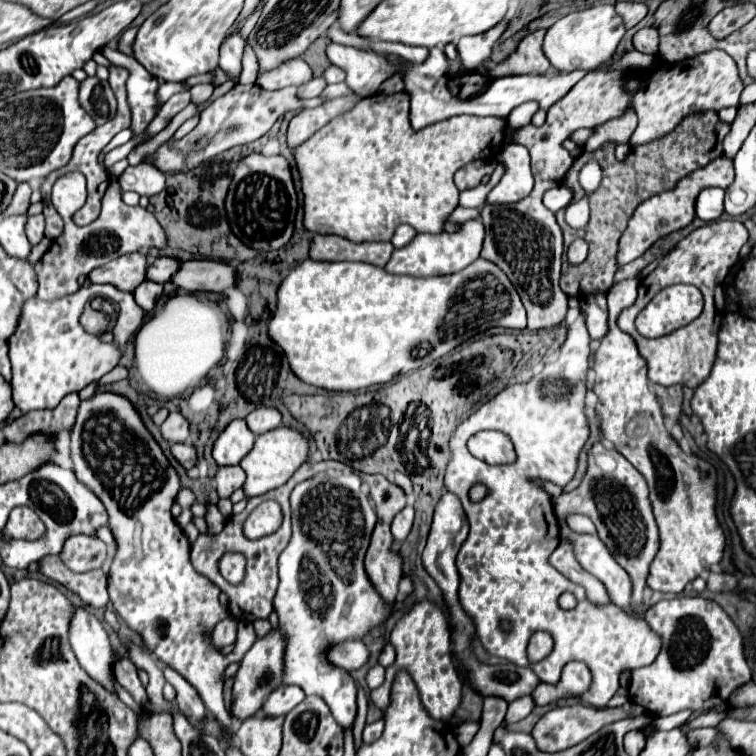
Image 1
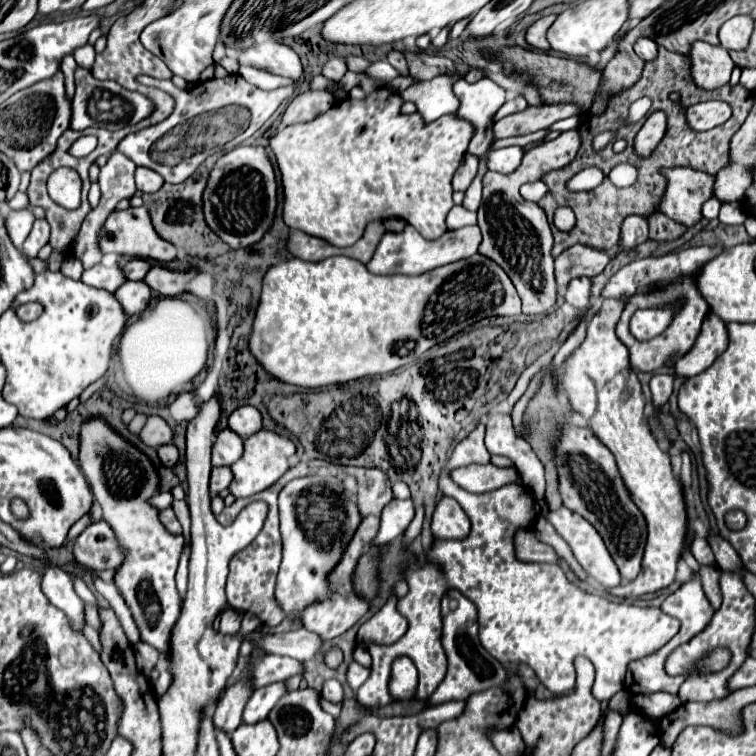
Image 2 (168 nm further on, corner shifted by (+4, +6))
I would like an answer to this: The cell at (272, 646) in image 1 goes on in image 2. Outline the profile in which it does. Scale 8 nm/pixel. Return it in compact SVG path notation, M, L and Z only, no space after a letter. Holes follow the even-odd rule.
M242 678L238 684L228 688L224 696L218 700L216 712L214 712L214 726L222 732L232 734L242 724L242 710L252 694L252 686L246 678Z

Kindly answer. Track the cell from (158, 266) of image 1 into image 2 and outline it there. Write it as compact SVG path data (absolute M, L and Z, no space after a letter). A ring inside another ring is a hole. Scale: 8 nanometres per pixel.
M134 258L134 260L130 260L128 264L122 266L126 280L144 280L148 270L150 270L150 264L146 260L140 260L140 258Z

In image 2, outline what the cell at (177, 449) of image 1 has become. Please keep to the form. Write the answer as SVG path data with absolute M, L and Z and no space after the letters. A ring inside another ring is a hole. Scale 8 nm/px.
M174 444L160 446L160 448L158 448L158 458L160 458L162 466L166 466L166 468L172 468L172 466L178 462L178 448L176 448Z

